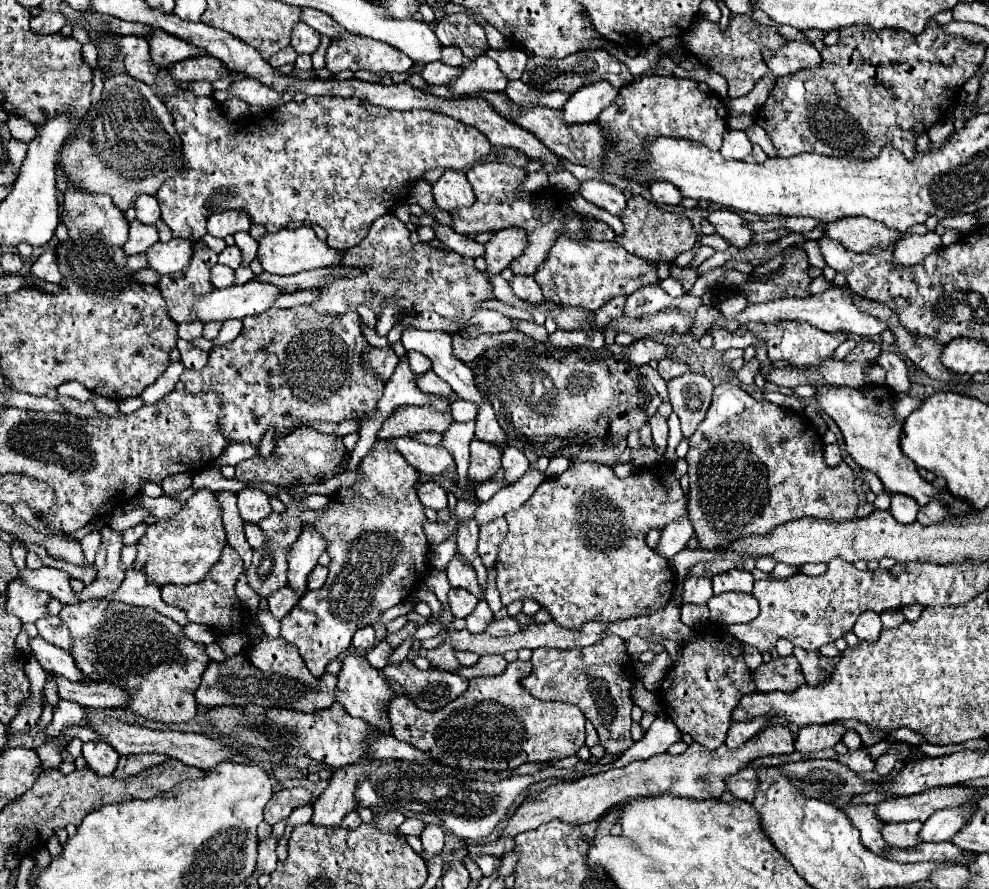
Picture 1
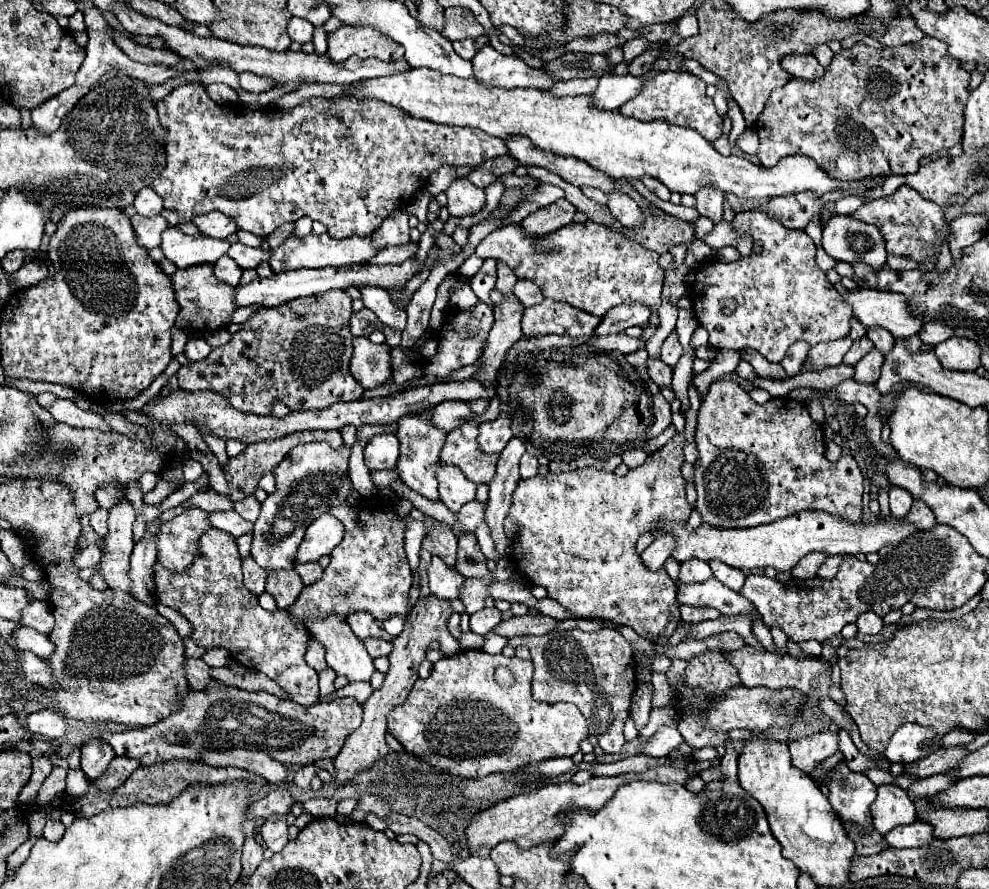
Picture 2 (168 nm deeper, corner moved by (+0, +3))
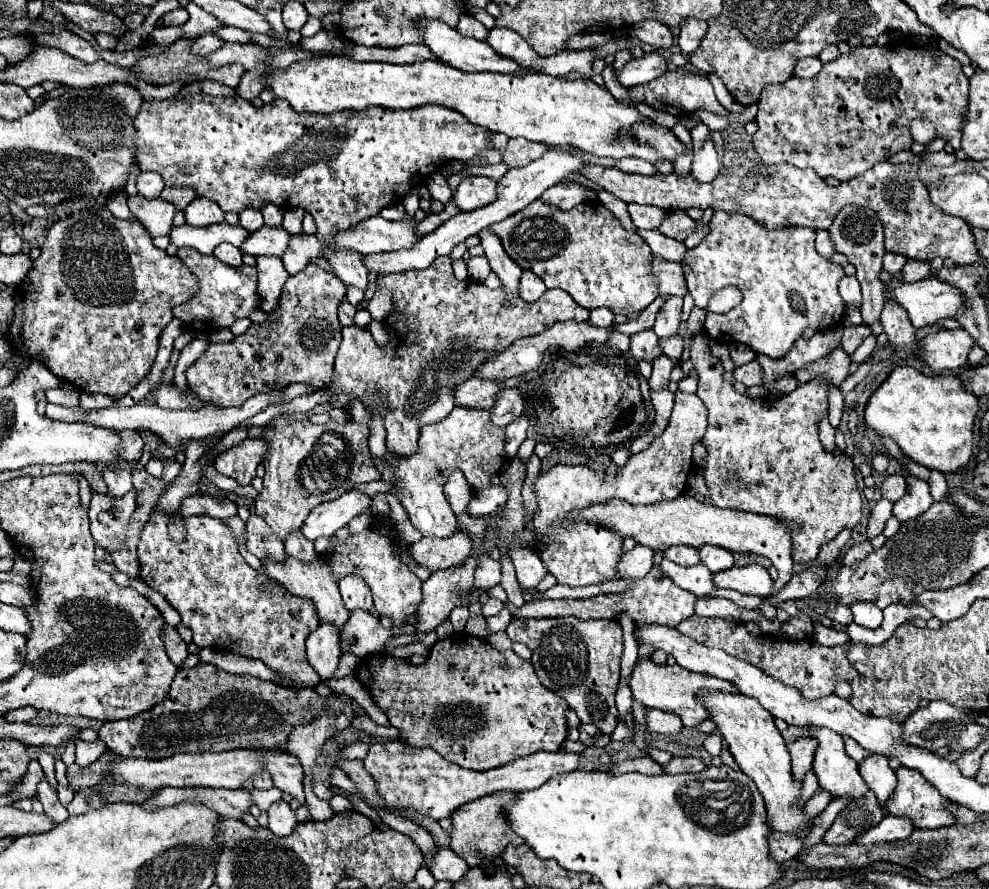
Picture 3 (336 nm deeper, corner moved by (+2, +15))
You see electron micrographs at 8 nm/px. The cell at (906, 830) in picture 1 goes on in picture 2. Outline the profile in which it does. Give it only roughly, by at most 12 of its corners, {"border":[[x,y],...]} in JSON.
{"border":[[879,785],[873,825],[885,835],[917,821],[915,805],[897,785]]}

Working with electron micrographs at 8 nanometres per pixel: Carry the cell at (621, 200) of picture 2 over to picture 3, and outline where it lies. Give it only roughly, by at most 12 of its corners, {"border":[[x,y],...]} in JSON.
{"border":[[629,203],[635,227],[657,229],[667,211]]}

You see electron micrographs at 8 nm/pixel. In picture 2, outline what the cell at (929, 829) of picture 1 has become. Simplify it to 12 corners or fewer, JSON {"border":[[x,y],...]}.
{"border":[[923,821],[895,827],[885,835],[891,847],[923,847],[933,841]]}

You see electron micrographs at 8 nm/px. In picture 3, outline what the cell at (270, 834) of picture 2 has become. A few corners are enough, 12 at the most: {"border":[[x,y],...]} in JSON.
{"border":[[275,801],[269,809],[269,829],[289,835],[297,817],[289,803]]}

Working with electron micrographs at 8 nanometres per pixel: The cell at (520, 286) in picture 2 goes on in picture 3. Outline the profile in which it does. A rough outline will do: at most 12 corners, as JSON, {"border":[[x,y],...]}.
{"border":[[523,271],[519,295],[533,303],[547,289],[533,271]]}

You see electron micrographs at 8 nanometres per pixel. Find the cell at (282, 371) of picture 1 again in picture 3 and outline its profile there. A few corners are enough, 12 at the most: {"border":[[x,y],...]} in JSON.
{"border":[[309,263],[279,307],[209,343],[189,387],[217,405],[333,381],[347,287]]}

